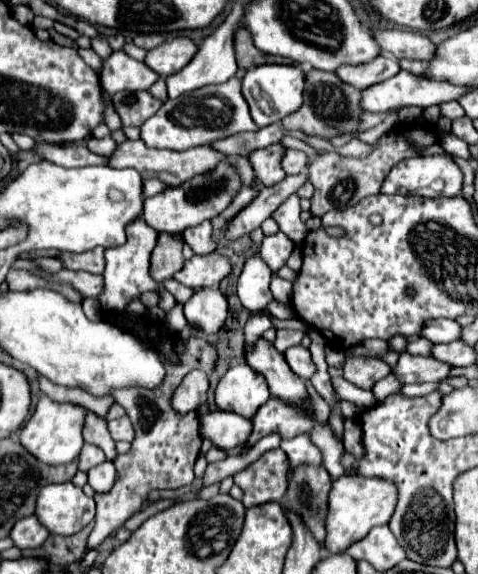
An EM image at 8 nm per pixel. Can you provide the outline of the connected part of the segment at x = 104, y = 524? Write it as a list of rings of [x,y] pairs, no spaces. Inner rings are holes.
[[[143,313],[137,315],[135,321],[125,325],[125,331],[129,331],[141,345],[149,351],[157,351],[159,359],[165,365],[165,381],[157,389],[141,389],[141,387],[129,387],[129,389],[113,389],[111,395],[119,405],[125,407],[133,429],[135,429],[135,439],[131,443],[131,451],[125,455],[119,455],[115,461],[117,467],[117,485],[107,495],[95,495],[97,503],[97,515],[95,515],[95,527],[91,531],[87,540],[87,551],[99,545],[103,539],[107,539],[113,531],[121,529],[121,525],[139,511],[143,501],[147,501],[149,491],[153,489],[179,489],[183,485],[189,485],[195,475],[193,475],[193,465],[195,459],[199,457],[201,451],[201,435],[199,435],[199,417],[197,413],[187,413],[187,415],[177,415],[171,409],[171,395],[173,389],[181,383],[181,379],[193,371],[201,369],[205,373],[211,373],[217,363],[217,349],[207,343],[203,337],[197,337],[193,333],[189,335],[169,335],[171,341],[177,337],[183,337],[185,349],[179,353],[179,363],[173,365],[167,361],[163,353],[163,343],[165,343],[165,329],[163,323],[153,319],[151,315]]]

